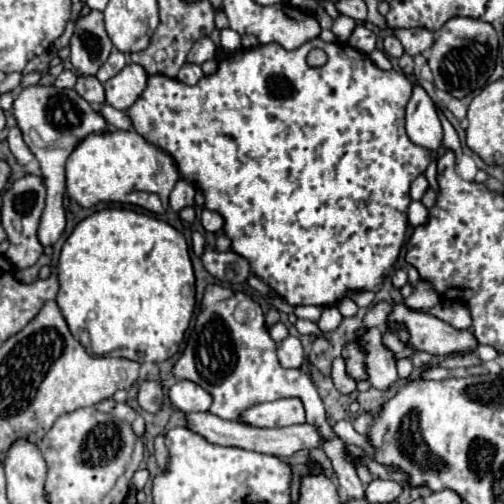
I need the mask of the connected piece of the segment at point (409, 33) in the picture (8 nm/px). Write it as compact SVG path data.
M397 29L393 35L401 41L405 53L411 57L427 51L433 45L433 33L427 29Z

